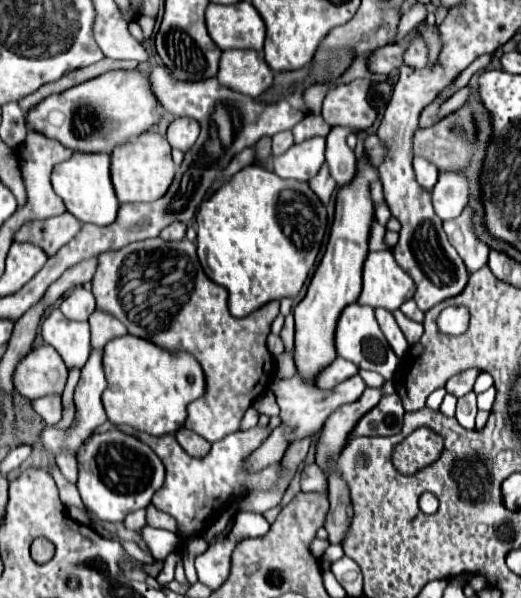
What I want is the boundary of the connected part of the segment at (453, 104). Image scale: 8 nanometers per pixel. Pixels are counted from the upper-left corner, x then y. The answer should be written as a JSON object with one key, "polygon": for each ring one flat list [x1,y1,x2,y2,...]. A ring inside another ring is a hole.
{"polygon":[[466,86,466,88,462,88,462,90,458,90,442,108,440,108,440,114,438,114,438,120,440,118,444,118,448,112,454,112,454,108,458,108,458,106,462,106,466,100,468,100,468,96,470,96,470,88]]}

